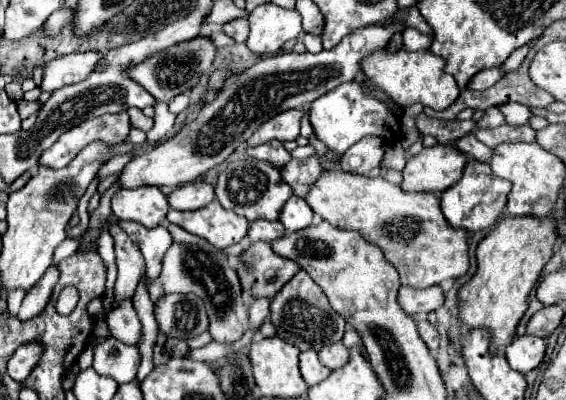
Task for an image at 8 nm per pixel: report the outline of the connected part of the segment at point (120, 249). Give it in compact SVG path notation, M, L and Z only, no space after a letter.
M110 219L108 231L114 239L114 249L116 249L116 263L118 263L116 303L120 303L122 299L132 299L138 281L144 273L144 257L140 255L140 249L128 239L128 235L120 231L118 221Z

